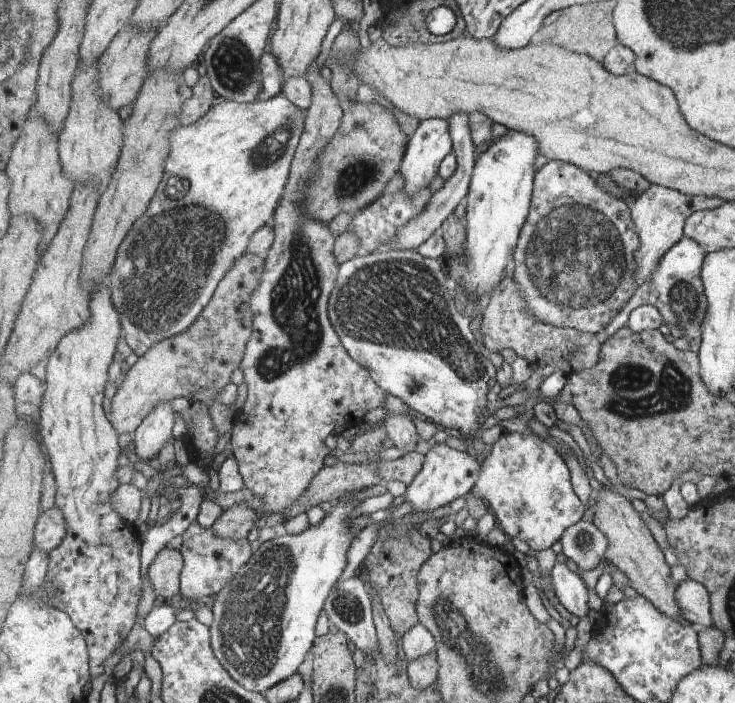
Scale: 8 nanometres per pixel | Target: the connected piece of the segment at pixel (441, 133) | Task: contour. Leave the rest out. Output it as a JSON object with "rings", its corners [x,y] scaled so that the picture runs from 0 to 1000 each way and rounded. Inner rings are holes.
{"rings":[[[580,169],[571,174],[570,182],[559,201],[555,202],[554,218],[546,233],[544,248],[550,256],[548,269],[556,279],[570,276],[582,267],[592,250],[599,249],[599,239],[605,225],[618,215],[616,193],[614,192],[614,174],[610,169]]]}

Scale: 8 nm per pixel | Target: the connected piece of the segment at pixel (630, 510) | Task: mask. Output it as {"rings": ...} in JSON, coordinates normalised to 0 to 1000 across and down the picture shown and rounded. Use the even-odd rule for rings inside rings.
{"rings":[[[819,691],[819,696],[810,704],[810,714],[807,744],[829,765],[829,782],[822,791],[823,797],[831,799],[852,818],[859,828],[859,835],[865,838],[869,846],[888,856],[894,868],[927,889],[935,885],[918,851],[922,831],[916,831],[913,825],[913,805],[905,799],[905,788],[899,785],[894,768],[888,765],[886,754],[880,751],[872,731],[859,717],[859,711],[853,711],[848,703],[837,697]]]}

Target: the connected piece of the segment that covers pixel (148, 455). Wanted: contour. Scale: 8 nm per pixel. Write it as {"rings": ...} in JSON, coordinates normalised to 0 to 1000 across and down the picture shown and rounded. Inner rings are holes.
{"rings":[[[219,572],[181,620],[178,650],[197,660],[215,654],[216,640],[226,637],[227,629],[235,623],[238,590],[235,572]]]}

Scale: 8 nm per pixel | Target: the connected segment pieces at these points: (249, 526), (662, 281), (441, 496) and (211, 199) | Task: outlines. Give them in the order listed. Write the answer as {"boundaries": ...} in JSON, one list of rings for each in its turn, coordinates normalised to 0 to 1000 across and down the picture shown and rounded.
{"boundaries":[[[[327,716],[307,725],[290,745],[290,754],[298,765],[329,770],[339,762],[344,751],[352,751],[355,747],[356,738],[352,740],[350,728],[336,717]]],[[[931,337],[927,344],[916,350],[909,361],[905,361],[894,387],[888,390],[888,398],[880,398],[872,410],[864,415],[864,420],[853,434],[839,447],[838,452],[831,455],[831,461],[823,467],[820,474],[820,484],[824,485],[831,478],[835,478],[845,467],[854,464],[857,448],[872,435],[878,432],[888,432],[897,438],[902,450],[903,459],[910,464],[918,464],[929,468],[929,479],[939,485],[943,498],[948,498],[948,504],[954,496],[956,458],[962,450],[962,438],[965,430],[959,420],[959,404],[956,403],[955,387],[959,376],[959,367],[965,364],[965,358],[959,358],[951,344],[946,344],[940,339]]],[[[595,629],[584,643],[578,646],[578,659],[573,673],[554,693],[552,701],[546,711],[556,716],[563,727],[586,728],[595,723],[603,723],[614,717],[616,711],[633,707],[645,697],[649,683],[654,677],[656,657],[648,657],[646,650],[638,643],[616,640],[604,630]]],[[[384,132],[374,137],[374,139],[369,139],[369,142],[351,141],[340,148],[298,141],[290,151],[290,155],[284,156],[284,161],[276,165],[268,176],[244,179],[241,185],[233,188],[233,193],[230,193],[231,216],[230,225],[224,228],[226,248],[222,259],[219,259],[208,286],[204,289],[203,297],[184,316],[181,326],[173,333],[167,347],[162,350],[162,356],[156,361],[156,376],[151,378],[151,387],[147,394],[148,407],[151,407],[151,427],[154,427],[154,432],[156,432],[159,444],[162,444],[169,482],[186,508],[197,506],[216,486],[238,481],[238,478],[254,472],[273,452],[273,447],[278,445],[278,440],[288,430],[295,410],[305,400],[312,384],[321,377],[322,370],[329,363],[336,360],[344,333],[361,323],[369,307],[376,306],[385,282],[384,277],[386,277],[395,256],[397,232],[412,192],[416,162],[416,156],[410,156],[407,151],[401,151]]]]}

